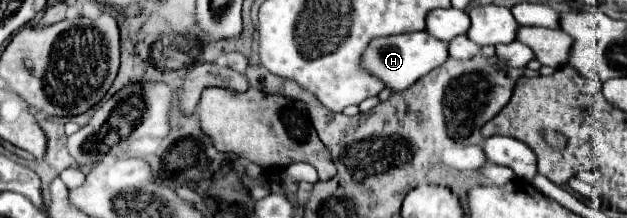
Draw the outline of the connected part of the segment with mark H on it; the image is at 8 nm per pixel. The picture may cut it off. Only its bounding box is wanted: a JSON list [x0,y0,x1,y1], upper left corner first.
[361,32,447,92]

